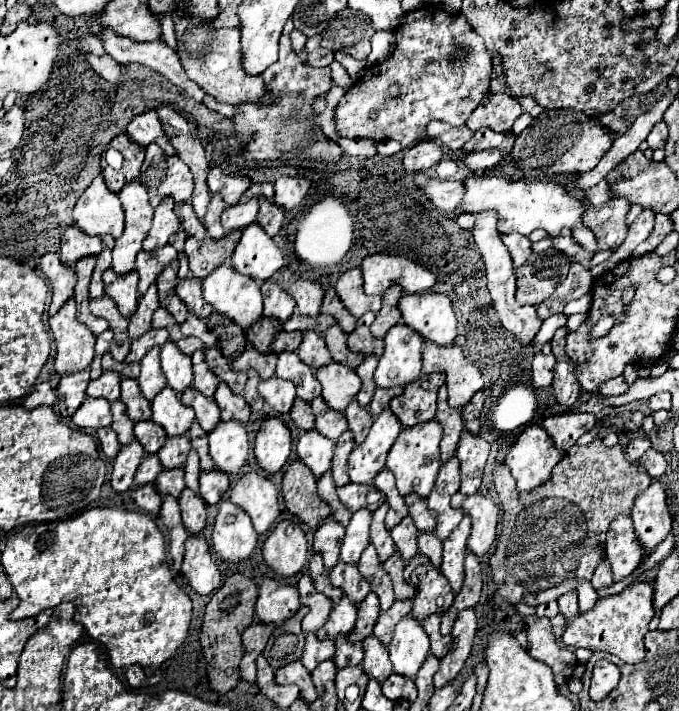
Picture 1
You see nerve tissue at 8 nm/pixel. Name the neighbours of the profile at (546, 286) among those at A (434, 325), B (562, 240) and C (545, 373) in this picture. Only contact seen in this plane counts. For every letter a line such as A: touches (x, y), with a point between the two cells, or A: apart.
A: apart
B: touches (554, 248)
C: apart

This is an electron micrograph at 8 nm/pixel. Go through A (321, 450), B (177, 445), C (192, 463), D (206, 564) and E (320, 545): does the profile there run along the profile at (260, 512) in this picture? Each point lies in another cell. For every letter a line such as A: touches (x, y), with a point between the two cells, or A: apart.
A: apart
B: apart
C: apart
D: apart
E: apart

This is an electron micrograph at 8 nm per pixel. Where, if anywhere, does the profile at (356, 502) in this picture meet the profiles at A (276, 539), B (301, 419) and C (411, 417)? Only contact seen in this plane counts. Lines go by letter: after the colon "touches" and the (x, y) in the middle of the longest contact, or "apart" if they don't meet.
A: apart
B: apart
C: apart

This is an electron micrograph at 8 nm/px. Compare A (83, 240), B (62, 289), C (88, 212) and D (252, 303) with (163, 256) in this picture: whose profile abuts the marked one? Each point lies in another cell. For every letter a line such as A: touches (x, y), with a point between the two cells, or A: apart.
A: apart
B: apart
C: apart
D: apart

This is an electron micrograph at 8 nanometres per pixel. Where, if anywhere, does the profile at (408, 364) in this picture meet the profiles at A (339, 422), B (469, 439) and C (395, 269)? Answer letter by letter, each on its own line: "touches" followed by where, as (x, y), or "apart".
A: apart
B: apart
C: apart

